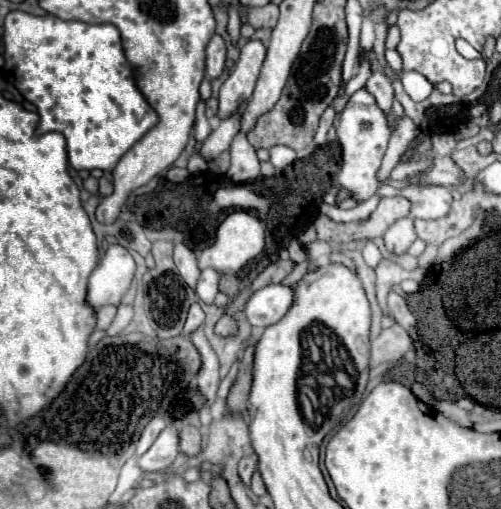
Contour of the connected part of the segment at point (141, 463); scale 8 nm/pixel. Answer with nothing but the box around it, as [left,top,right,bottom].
[137,428,179,472]

